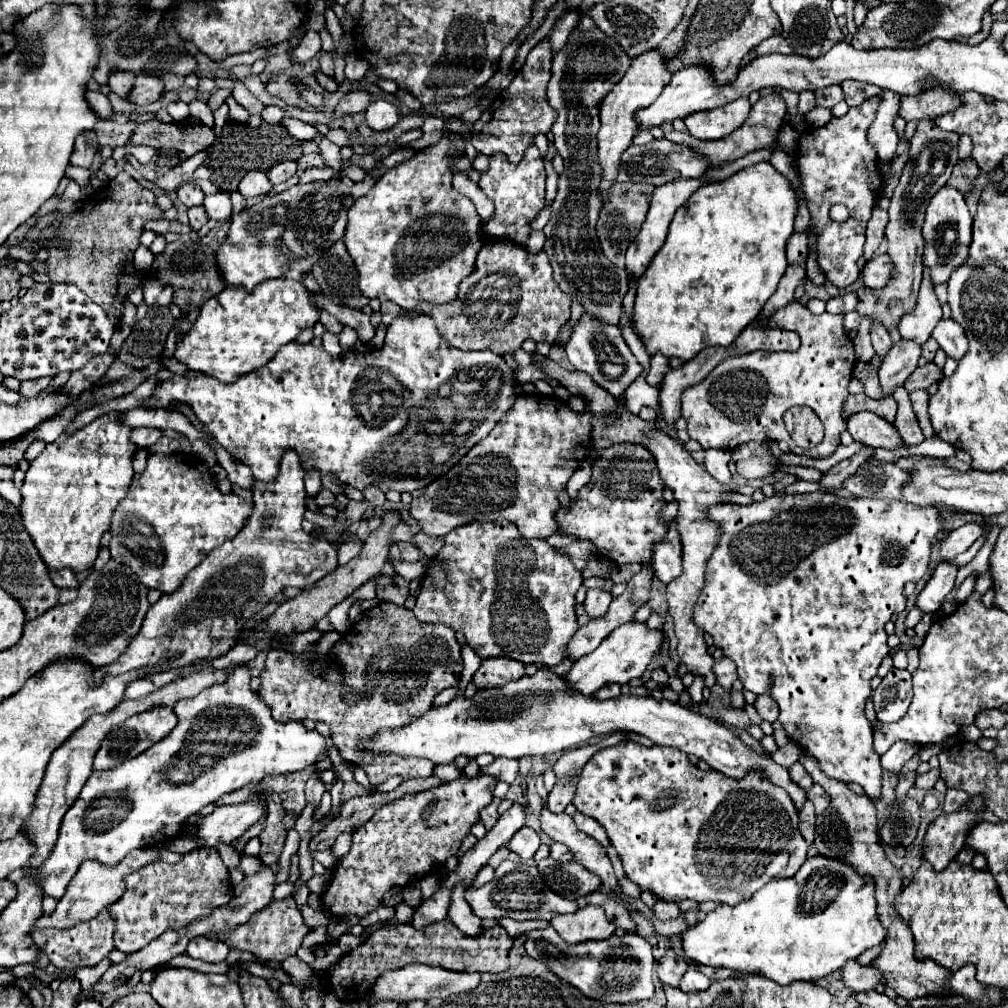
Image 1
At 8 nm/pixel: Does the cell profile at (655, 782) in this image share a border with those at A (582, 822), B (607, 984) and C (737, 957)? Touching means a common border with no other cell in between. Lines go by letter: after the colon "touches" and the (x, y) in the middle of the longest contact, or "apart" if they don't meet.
A: touches (598, 822)
B: apart
C: touches (764, 885)

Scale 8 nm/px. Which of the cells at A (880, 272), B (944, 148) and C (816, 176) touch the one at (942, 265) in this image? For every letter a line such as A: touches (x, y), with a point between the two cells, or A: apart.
A: apart
B: touches (923, 222)
C: apart

